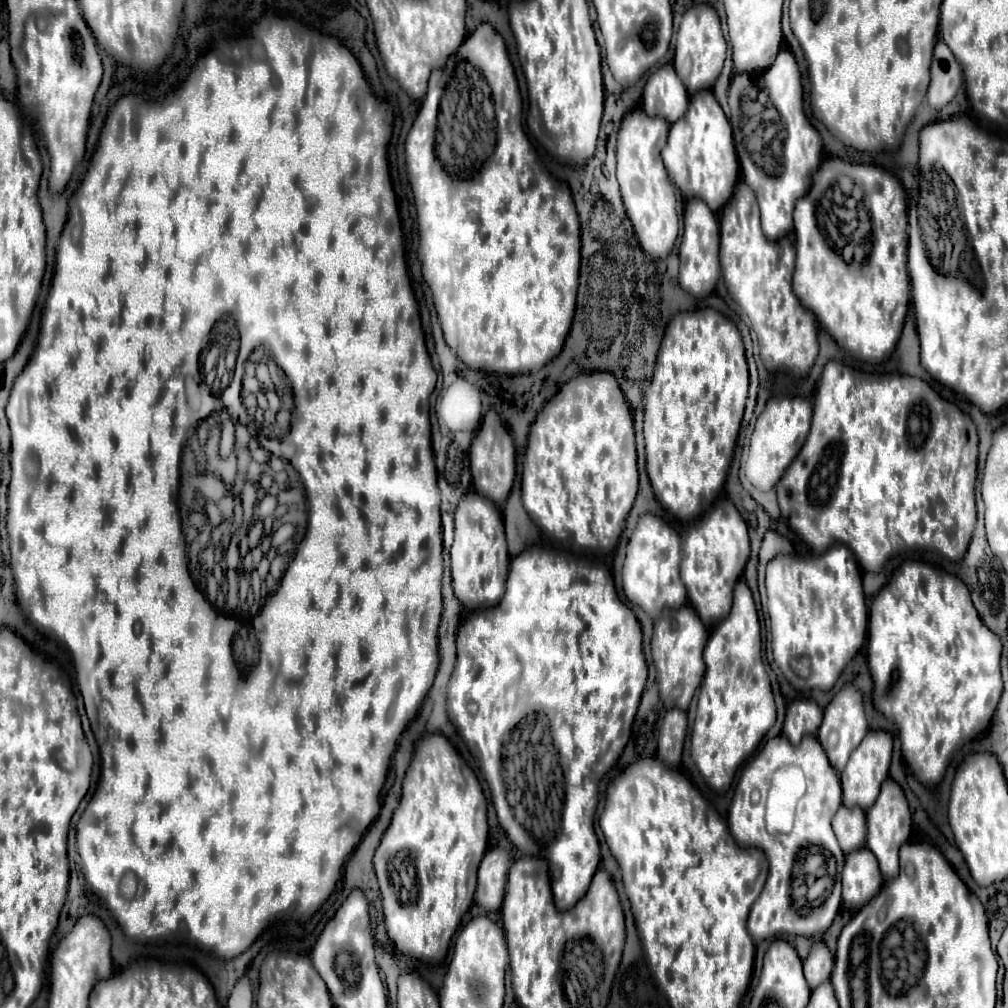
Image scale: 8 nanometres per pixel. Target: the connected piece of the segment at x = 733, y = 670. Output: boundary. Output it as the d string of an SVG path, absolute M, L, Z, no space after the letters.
M739 581L735 585L735 595L733 595L733 607L731 613L725 621L717 625L717 629L711 633L703 659L707 665L701 691L699 691L699 703L697 703L697 717L691 733L691 757L703 775L703 779L717 791L729 789L735 777L737 767L757 749L765 733L773 727L775 723L775 701L771 693L771 683L761 659L761 627L759 627L759 617L755 609L753 595L747 587L747 583Z

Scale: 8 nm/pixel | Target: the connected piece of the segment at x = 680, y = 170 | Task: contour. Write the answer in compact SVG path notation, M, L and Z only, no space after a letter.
M699 91L689 101L687 115L671 125L667 145L661 153L669 179L685 199L701 199L713 213L723 209L739 179L739 161L733 145L731 123L711 91Z

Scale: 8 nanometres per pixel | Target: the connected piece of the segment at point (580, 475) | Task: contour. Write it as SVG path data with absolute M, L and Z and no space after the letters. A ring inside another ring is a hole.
M583 373L573 377L561 391L545 403L531 425L529 445L523 465L523 507L531 521L545 533L563 539L563 531L571 533L581 547L613 551L623 531L625 519L637 495L637 453L633 417L615 383L607 373Z

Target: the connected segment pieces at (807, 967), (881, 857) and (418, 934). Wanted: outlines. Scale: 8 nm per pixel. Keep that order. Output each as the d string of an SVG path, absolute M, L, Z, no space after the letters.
M817 941L809 953L809 957L803 961L803 971L805 979L811 989L819 987L821 983L829 981L833 969L833 955L829 953L827 945L823 941Z
M887 779L883 783L877 801L867 811L867 827L869 827L867 849L873 851L873 855L877 857L883 879L891 881L891 879L895 879L895 875L899 875L899 847L909 839L909 833L911 833L909 805L907 805L907 799L905 799L901 787L893 779Z
M439 733L423 737L411 759L403 781L403 795L399 809L395 809L389 829L375 853L375 873L379 879L385 929L389 941L413 959L441 963L447 957L451 939L461 923L461 917L473 903L473 893L477 885L477 869L487 851L487 803L483 791L453 749L453 745Z

